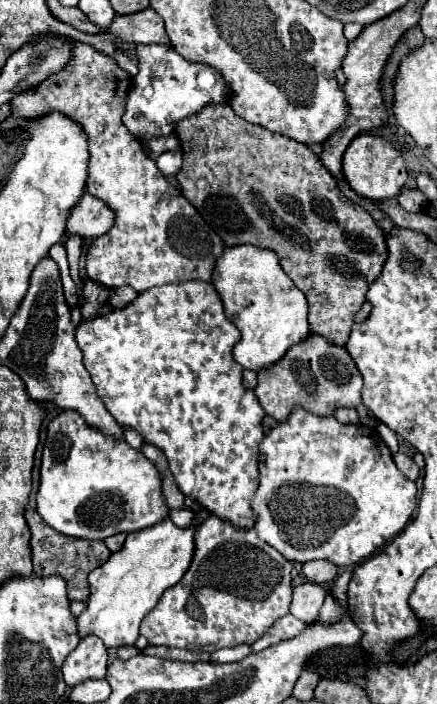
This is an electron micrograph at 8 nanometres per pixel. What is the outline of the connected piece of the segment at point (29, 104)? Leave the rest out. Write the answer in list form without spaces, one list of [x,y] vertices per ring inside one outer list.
[[[74,42],[72,50],[72,62],[68,68],[60,74],[50,76],[44,80],[38,88],[26,90],[18,94],[12,104],[14,104],[14,114],[34,118],[42,116],[48,110],[60,110],[80,122],[84,126],[84,132],[88,134],[90,142],[90,174],[86,182],[86,190],[104,200],[114,212],[116,212],[116,222],[108,230],[108,234],[96,238],[88,250],[86,256],[86,272],[88,276],[106,286],[106,288],[120,288],[120,286],[132,286],[136,292],[144,292],[152,286],[162,286],[162,284],[178,284],[186,280],[210,280],[214,272],[216,260],[224,252],[224,242],[220,236],[204,222],[204,218],[198,214],[198,210],[180,194],[178,188],[174,188],[158,170],[156,162],[150,160],[142,144],[124,128],[122,124],[122,114],[124,114],[124,102],[126,94],[130,88],[130,74],[122,68],[116,66],[116,62],[110,56],[100,54],[88,44]]]

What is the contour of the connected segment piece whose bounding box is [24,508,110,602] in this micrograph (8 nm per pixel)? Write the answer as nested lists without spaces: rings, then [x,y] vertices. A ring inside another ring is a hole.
[[[26,508],[24,518],[26,518],[30,532],[32,532],[30,550],[32,550],[34,574],[40,574],[40,576],[60,574],[68,582],[68,598],[86,602],[86,598],[90,596],[88,574],[94,568],[98,568],[102,562],[106,562],[110,556],[110,550],[106,550],[106,544],[104,542],[86,542],[82,538],[70,538],[64,534],[58,534],[50,526],[46,526],[46,522],[42,522],[42,518],[36,510],[30,510],[30,508]]]

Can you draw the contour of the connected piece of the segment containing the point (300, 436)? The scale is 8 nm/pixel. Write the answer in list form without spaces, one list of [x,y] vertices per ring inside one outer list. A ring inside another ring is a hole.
[[[294,410],[286,422],[266,434],[260,442],[260,486],[254,494],[256,534],[284,554],[288,560],[328,560],[336,566],[354,566],[388,540],[410,520],[416,508],[416,484],[394,466],[392,454],[374,428],[362,424],[340,424],[332,416],[314,416]]]

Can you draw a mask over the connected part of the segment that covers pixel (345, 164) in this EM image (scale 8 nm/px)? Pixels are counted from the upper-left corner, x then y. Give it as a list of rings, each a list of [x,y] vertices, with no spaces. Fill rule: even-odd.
[[[358,134],[350,142],[346,152],[342,154],[342,174],[348,182],[348,186],[360,198],[368,198],[368,200],[396,198],[408,178],[406,162],[398,154],[398,150],[388,140],[384,140],[380,136],[372,136],[372,134]]]

